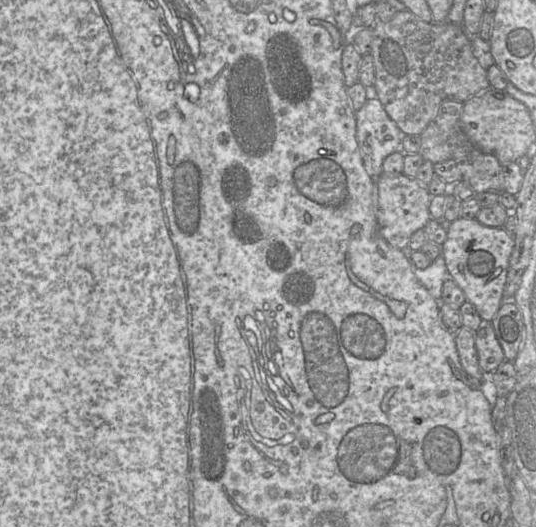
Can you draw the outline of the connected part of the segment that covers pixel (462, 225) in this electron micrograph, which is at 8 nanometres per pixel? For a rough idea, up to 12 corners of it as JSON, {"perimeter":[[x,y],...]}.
{"perimeter":[[458,218],[441,245],[481,319],[503,303],[514,238]]}

